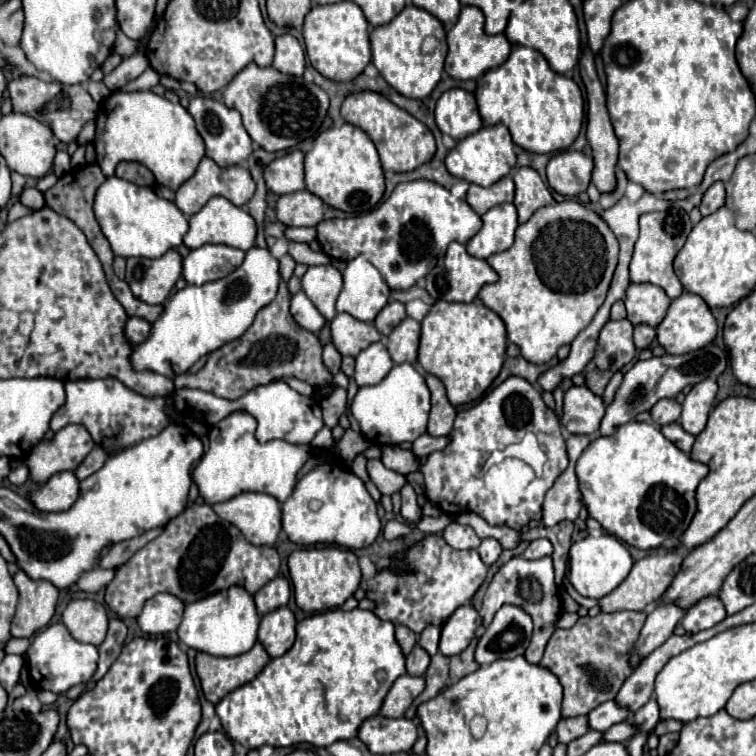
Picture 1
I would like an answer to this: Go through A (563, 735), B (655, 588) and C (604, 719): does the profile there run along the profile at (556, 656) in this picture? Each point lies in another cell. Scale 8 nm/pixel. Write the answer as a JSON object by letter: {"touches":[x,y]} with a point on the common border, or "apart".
{"A":{"touches":[574,716]},"B":{"touches":[624,610]},"C":{"touches":[599,704]}}

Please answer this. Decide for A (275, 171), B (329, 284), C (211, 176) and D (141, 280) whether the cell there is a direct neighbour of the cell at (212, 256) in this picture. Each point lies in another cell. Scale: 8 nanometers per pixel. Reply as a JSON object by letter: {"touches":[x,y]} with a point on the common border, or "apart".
{"A":"apart","B":"apart","C":"apart","D":{"touches":[181,265]}}

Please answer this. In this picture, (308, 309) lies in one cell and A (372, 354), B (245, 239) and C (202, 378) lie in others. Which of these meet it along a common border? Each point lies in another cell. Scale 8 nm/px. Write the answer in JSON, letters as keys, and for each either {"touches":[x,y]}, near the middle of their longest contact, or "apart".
{"A":"apart","B":"apart","C":{"touches":[295,319]}}

